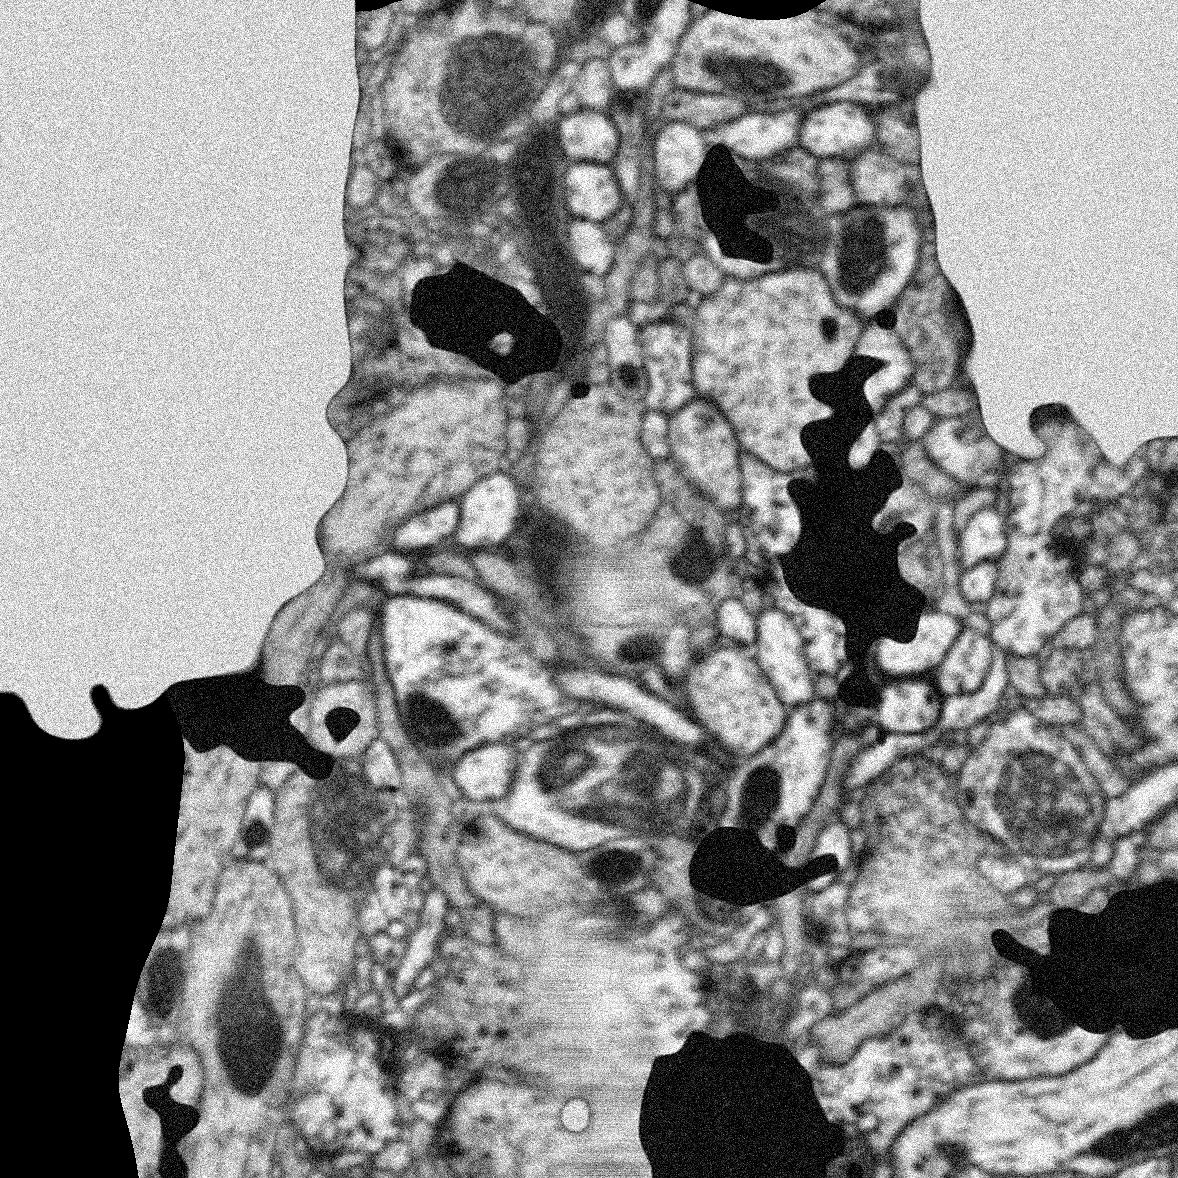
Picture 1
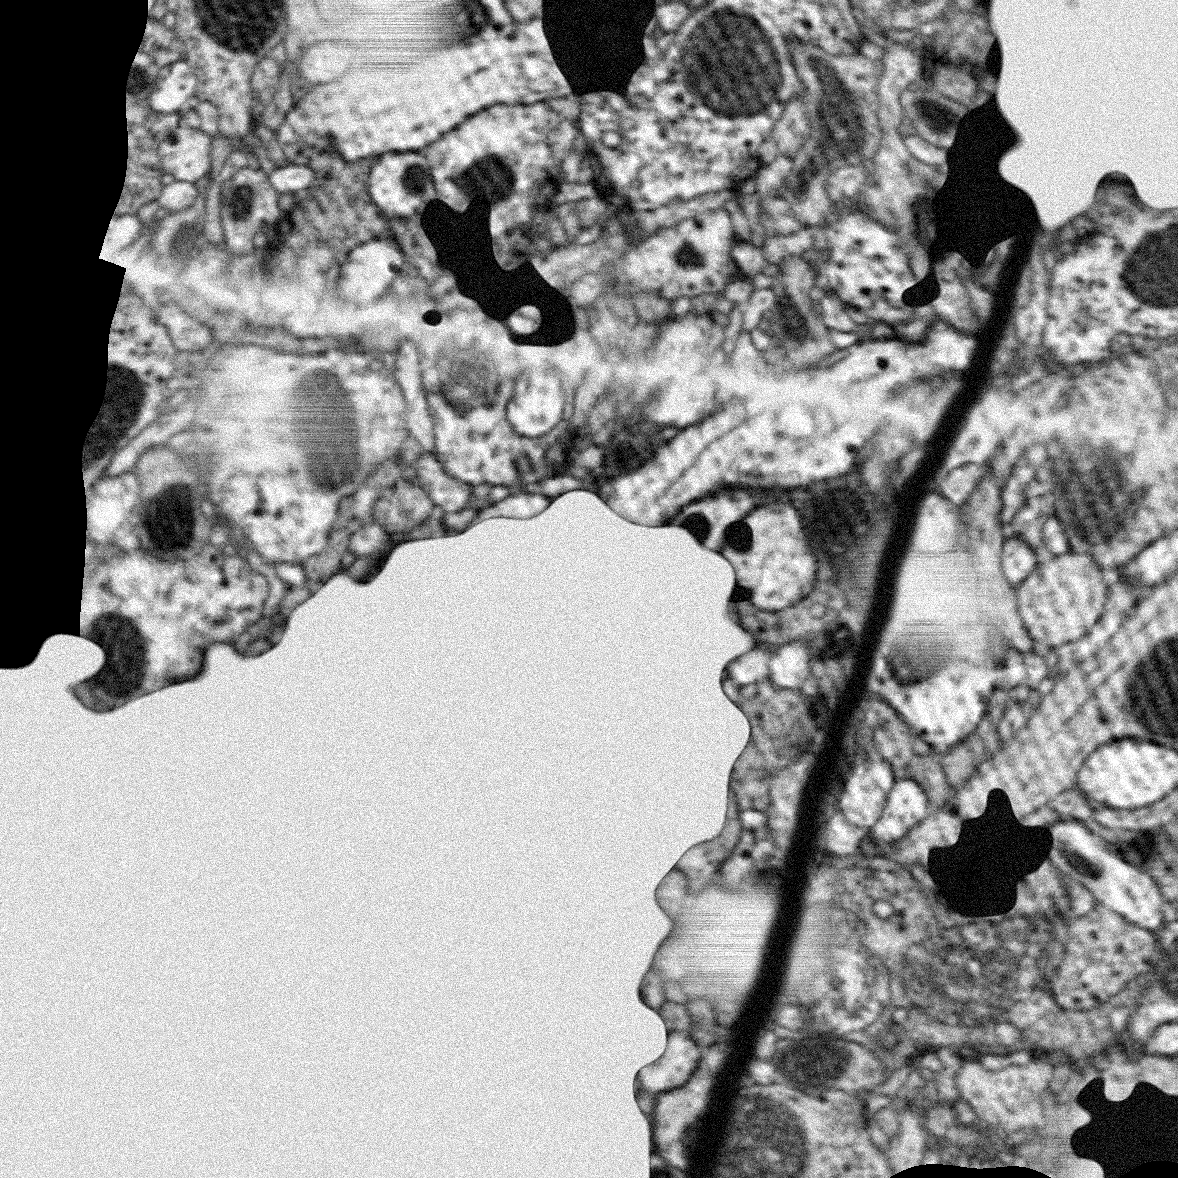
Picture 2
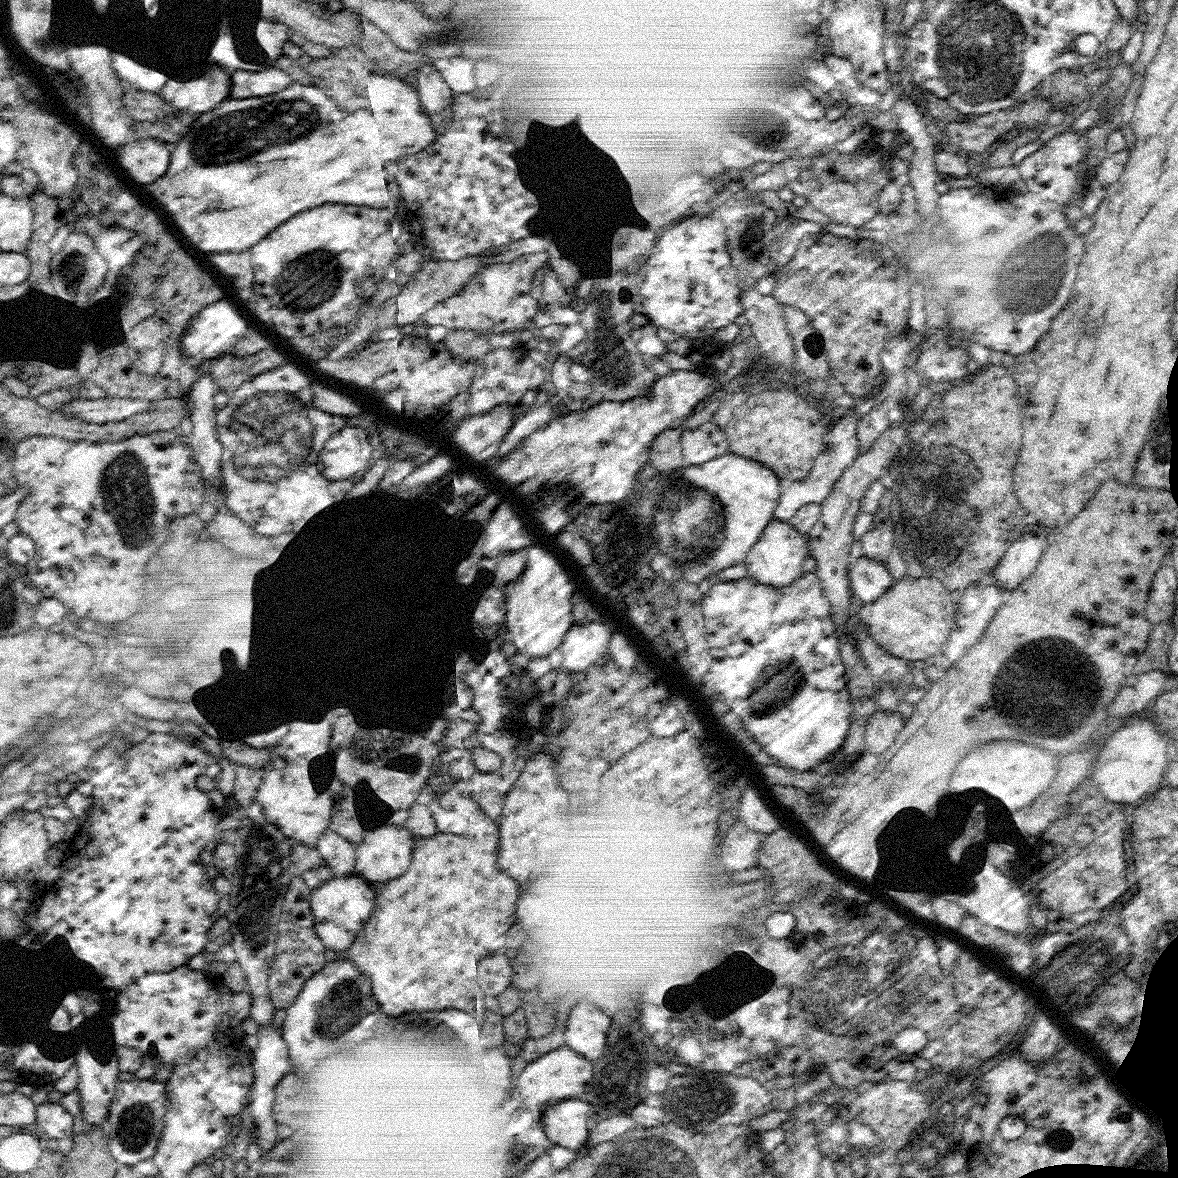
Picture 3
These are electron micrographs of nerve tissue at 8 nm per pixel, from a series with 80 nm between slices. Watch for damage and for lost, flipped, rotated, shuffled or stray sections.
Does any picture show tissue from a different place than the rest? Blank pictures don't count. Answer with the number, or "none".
none

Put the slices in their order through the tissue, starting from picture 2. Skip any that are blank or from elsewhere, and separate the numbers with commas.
2, 3, 1

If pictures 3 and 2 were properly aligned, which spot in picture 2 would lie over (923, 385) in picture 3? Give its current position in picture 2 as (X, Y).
(1058, 360)

